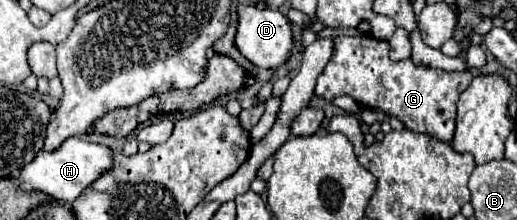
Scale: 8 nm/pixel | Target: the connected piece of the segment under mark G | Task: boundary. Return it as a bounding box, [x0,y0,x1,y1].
[316,36,472,142]

